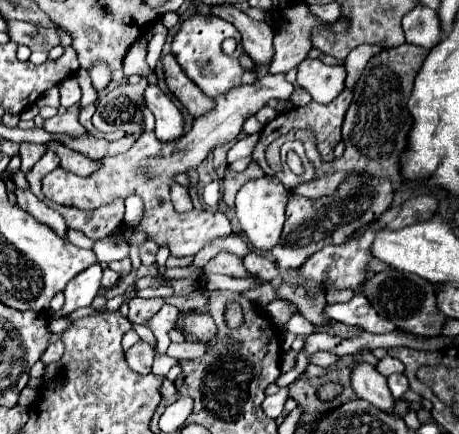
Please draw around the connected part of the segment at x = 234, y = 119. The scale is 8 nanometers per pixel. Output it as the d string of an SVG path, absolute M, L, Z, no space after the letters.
M283 73L263 75L251 85L233 87L231 91L227 91L227 95L219 95L219 99L213 99L213 109L207 115L197 117L193 129L179 141L163 145L153 133L143 133L127 153L101 159L103 167L89 177L77 177L75 173L57 167L43 179L43 195L59 205L97 209L101 205L109 205L115 197L127 197L131 193L137 193L145 201L145 217L139 223L139 229L143 229L151 241L159 245L169 245L171 255L175 257L195 255L203 247L211 245L215 239L225 239L227 235L231 235L233 229L227 215L221 211L175 213L169 199L169 185L173 183L173 175L185 173L189 167L197 167L213 147L233 141L239 135L245 119L265 107L269 99L287 99L291 93L293 85L285 81Z

